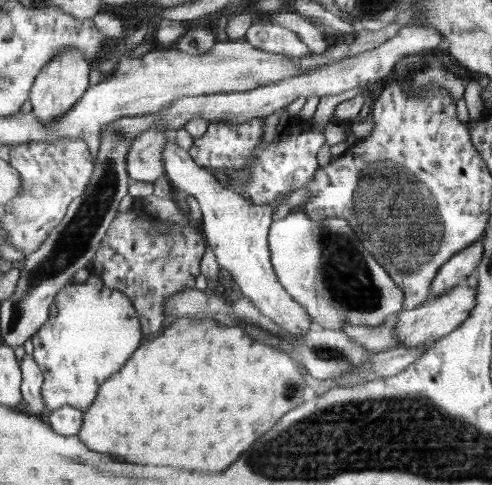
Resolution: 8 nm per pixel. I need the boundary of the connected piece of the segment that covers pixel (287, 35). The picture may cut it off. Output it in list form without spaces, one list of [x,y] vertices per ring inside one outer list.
[[[257,20],[246,34],[246,40],[253,46],[275,54],[287,54],[302,57],[311,54],[308,44],[293,30],[281,25],[273,25]]]

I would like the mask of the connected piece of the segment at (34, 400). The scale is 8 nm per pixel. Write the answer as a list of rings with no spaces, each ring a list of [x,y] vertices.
[[[33,354],[25,355],[21,361],[22,374],[24,375],[22,381],[22,393],[24,394],[24,403],[22,408],[28,414],[41,417],[47,414],[46,404],[43,398],[42,386],[44,385],[44,370],[39,366]]]

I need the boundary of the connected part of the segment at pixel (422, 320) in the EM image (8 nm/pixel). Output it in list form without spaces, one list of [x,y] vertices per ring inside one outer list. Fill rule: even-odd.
[[[460,283],[452,287],[447,292],[429,296],[423,305],[411,310],[402,308],[397,312],[396,322],[392,329],[397,339],[398,346],[419,346],[439,341],[441,337],[454,331],[463,321],[468,318],[468,314],[473,310],[476,302],[475,290]]]

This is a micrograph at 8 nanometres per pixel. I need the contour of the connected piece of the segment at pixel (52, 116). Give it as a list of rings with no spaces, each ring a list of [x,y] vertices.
[[[65,49],[61,51],[52,62],[41,69],[40,76],[34,82],[30,100],[33,111],[43,124],[52,125],[59,117],[68,113],[87,92],[89,85],[89,74],[94,64],[79,49]]]

